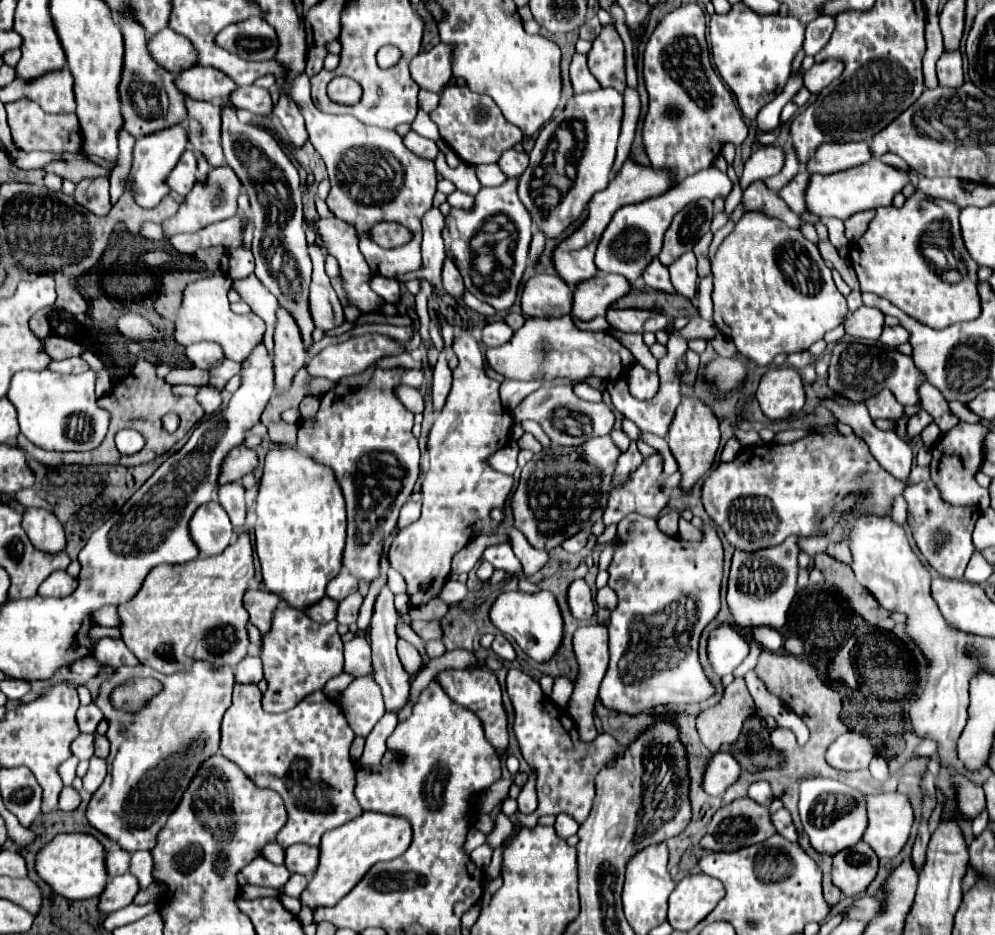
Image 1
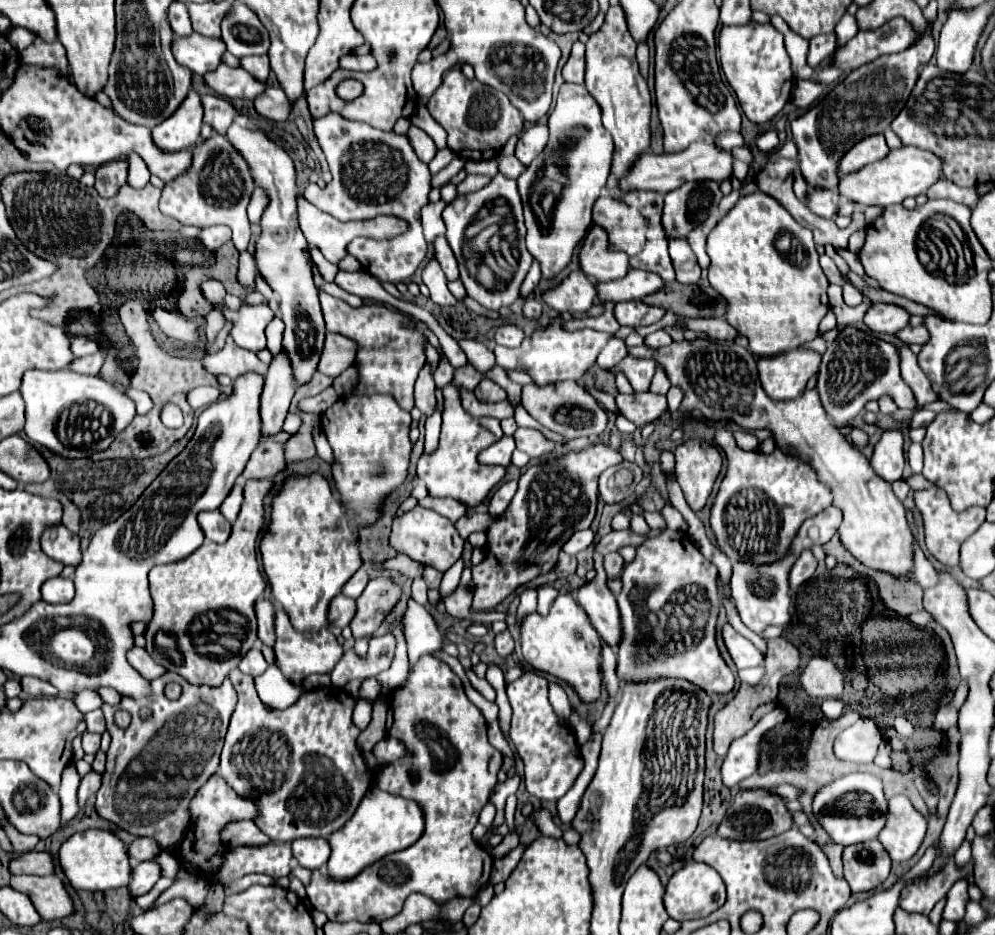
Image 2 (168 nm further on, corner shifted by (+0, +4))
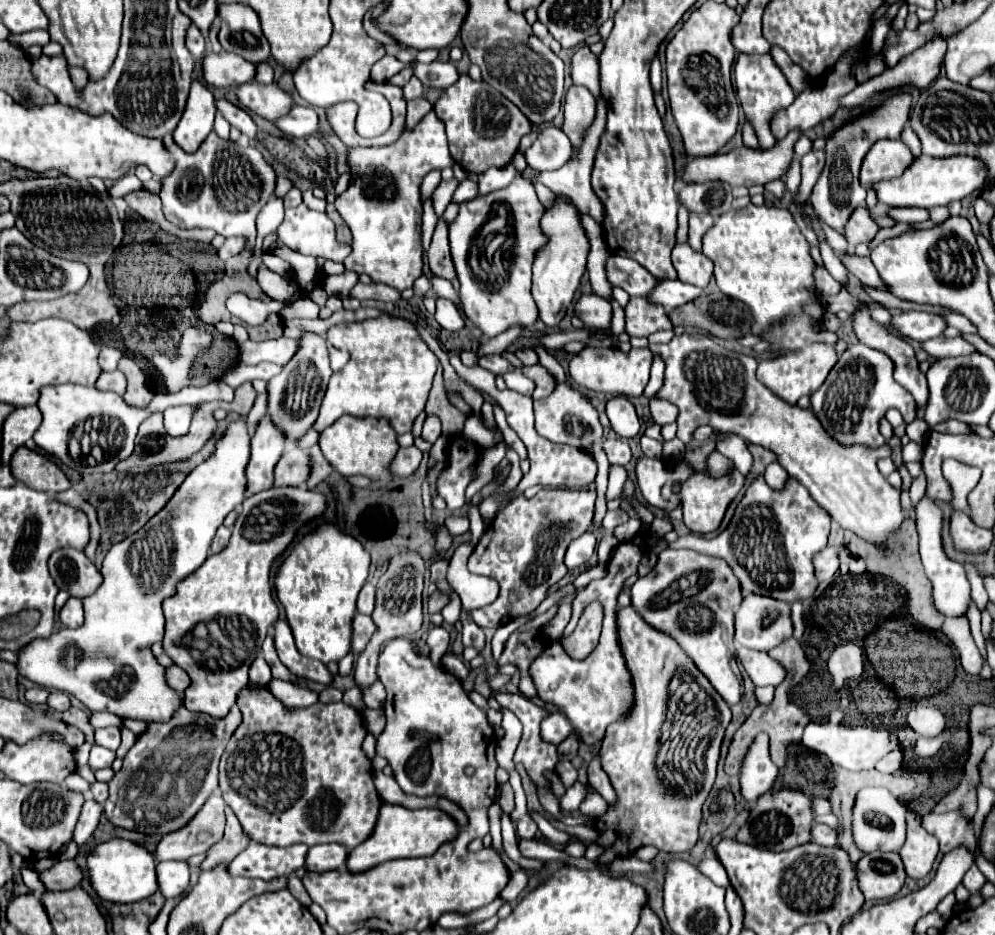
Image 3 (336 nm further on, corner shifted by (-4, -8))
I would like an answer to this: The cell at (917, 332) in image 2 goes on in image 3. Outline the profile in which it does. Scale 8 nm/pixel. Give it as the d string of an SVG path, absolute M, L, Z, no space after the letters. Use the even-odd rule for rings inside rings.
M943 336L923 342L923 350L931 358L945 358L945 356L955 356L955 354L975 352L975 348L969 342L965 342L961 338L943 338Z

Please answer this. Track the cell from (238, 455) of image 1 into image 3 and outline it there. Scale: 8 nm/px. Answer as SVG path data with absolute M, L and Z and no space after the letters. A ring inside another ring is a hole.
M291 446L275 466L275 486L303 486L309 478L309 452Z

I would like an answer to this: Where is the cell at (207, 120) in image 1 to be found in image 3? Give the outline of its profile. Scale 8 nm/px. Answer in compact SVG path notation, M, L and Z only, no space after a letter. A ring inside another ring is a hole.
M217 100L215 104L217 104L217 110L221 112L221 116L223 116L231 126L235 126L237 130L241 130L241 132L247 134L249 138L255 138L257 126L255 126L255 122L251 120L251 116L249 116L245 110L241 110L239 106L235 106L235 104L227 102L227 100Z

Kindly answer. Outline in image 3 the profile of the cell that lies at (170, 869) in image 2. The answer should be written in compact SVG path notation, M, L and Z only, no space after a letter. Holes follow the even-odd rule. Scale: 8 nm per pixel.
M211 796L205 806L199 810L197 818L193 818L193 822L189 822L189 826L185 826L185 830L177 830L177 834L167 834L165 838L161 838L161 842L157 844L153 856L157 862L163 860L187 860L195 854L203 854L207 852L215 842L219 842L223 838L223 828L225 828L225 802L219 796Z

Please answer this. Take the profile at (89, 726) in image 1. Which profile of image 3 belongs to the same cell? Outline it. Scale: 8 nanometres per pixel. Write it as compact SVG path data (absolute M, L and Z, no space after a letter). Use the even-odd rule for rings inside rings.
M99 728L95 730L95 742L109 748L109 750L117 750L119 748L119 742L121 742L121 734L119 734L119 728Z

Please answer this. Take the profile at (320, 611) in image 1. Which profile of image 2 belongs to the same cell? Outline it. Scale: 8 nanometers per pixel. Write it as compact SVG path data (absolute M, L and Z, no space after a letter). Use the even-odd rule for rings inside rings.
M339 594L331 606L329 606L329 622L337 628L345 628L351 624L353 620L353 614L357 612L357 606L355 606L355 600Z

